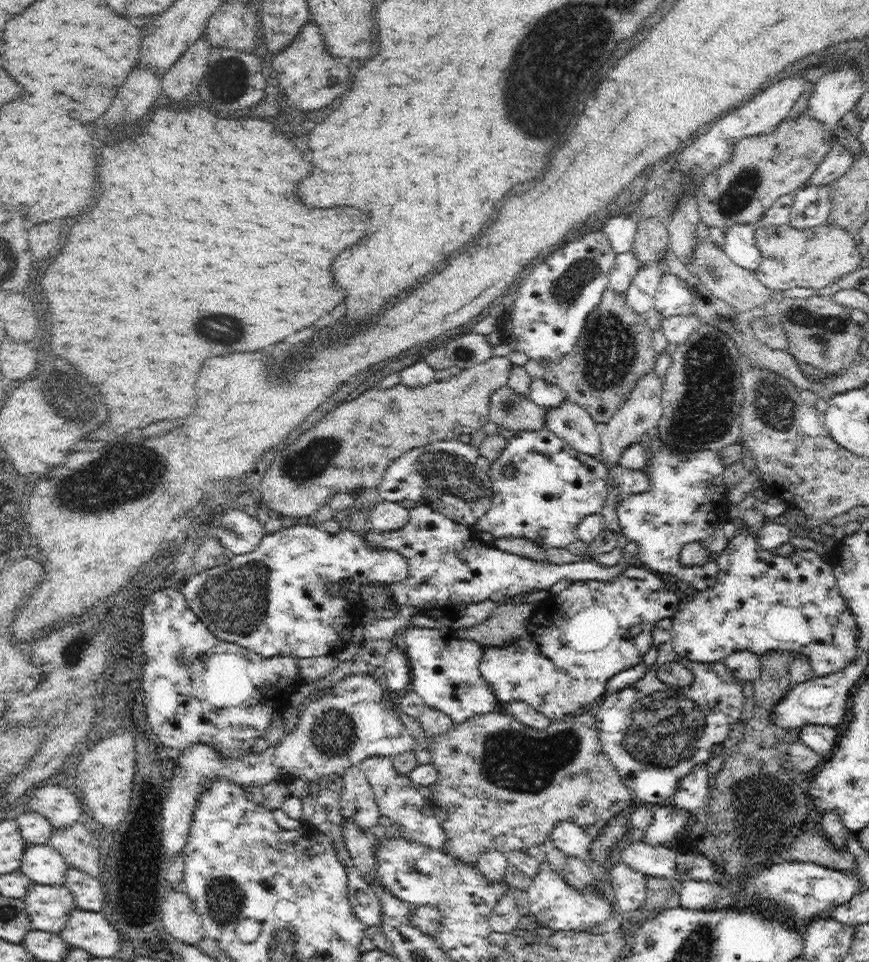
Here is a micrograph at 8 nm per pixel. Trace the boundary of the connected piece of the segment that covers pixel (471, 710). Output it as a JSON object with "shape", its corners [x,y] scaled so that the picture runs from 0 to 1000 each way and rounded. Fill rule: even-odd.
{"shape":[[[465,651],[463,658],[472,692],[472,716],[487,726],[490,734],[507,738],[524,753],[568,738],[572,725],[551,698],[552,684],[557,681],[554,669],[525,662],[511,654]]]}

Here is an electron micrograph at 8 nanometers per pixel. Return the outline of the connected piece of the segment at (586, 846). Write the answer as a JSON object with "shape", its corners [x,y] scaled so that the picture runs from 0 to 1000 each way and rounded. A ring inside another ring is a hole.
{"shape":[[[644,853],[639,857],[632,871],[650,890],[674,893],[680,884],[682,871],[672,863],[672,860],[658,853]]]}

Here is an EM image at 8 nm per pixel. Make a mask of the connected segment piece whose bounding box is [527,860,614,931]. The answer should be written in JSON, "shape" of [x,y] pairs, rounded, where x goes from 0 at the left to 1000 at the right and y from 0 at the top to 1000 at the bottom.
{"shape":[[[626,894],[623,895],[619,909],[612,914],[606,930],[610,940],[609,951],[616,952],[619,960],[639,968],[669,968],[684,965],[707,951],[704,940],[686,922],[666,927],[663,923],[655,921],[648,911],[634,903],[632,897]]]}

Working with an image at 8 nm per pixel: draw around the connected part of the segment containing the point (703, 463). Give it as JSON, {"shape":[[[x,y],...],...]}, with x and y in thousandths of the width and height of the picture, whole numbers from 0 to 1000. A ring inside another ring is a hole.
{"shape":[[[754,448],[749,450],[750,488],[745,491],[749,501],[746,512],[728,514],[716,519],[711,529],[711,544],[716,555],[733,563],[735,576],[732,585],[759,596],[778,599],[799,609],[812,613],[826,599],[825,578],[839,564],[833,556],[833,545],[840,541],[839,522],[833,503],[833,481],[826,469],[803,470],[786,476],[772,470]],[[793,563],[804,563],[815,569],[817,580],[808,588],[787,588],[781,581],[784,570]]]}

